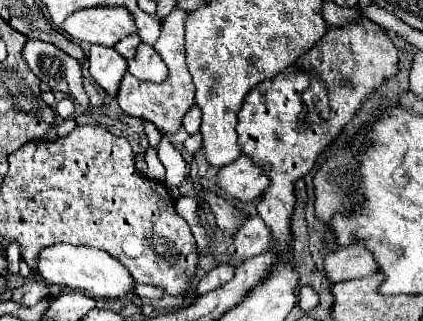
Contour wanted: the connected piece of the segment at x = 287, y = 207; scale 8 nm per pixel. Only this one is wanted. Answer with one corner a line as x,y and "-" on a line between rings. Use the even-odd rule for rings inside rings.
363,18
357,24
347,24
343,28
329,28
325,38
319,40
319,44
315,44
315,48
305,52
295,64
291,64
287,70
283,70
275,78
263,80
261,84
257,84
247,94
245,104
239,110
239,124
237,124
239,146
241,146
243,154
247,154
255,160
255,164
271,166
271,170
269,170
271,186
261,196
261,202
257,204
257,212
267,222
273,236
277,238
277,244
271,250
277,252
279,256
283,254
285,244
291,236
289,216
293,214
293,204
295,204
293,182
303,178
315,166
319,154
341,134
345,124
351,122
355,112
361,108
363,100
369,98
377,88
383,86
383,82
393,78
397,72
399,72
399,54
397,54
397,48
393,46
391,38
375,22
-
289,104
301,104
301,108
305,106
305,110
307,110
305,122
291,122
291,120
297,120
297,116
293,116
293,114
289,116

